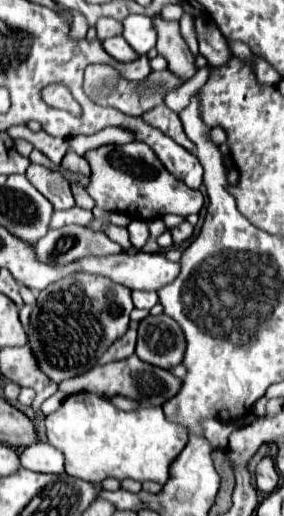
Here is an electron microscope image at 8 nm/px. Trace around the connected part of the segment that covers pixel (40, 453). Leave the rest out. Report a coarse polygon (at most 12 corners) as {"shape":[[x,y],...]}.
{"shape":[[48,443],[24,447],[20,463],[64,473],[64,455]]}

